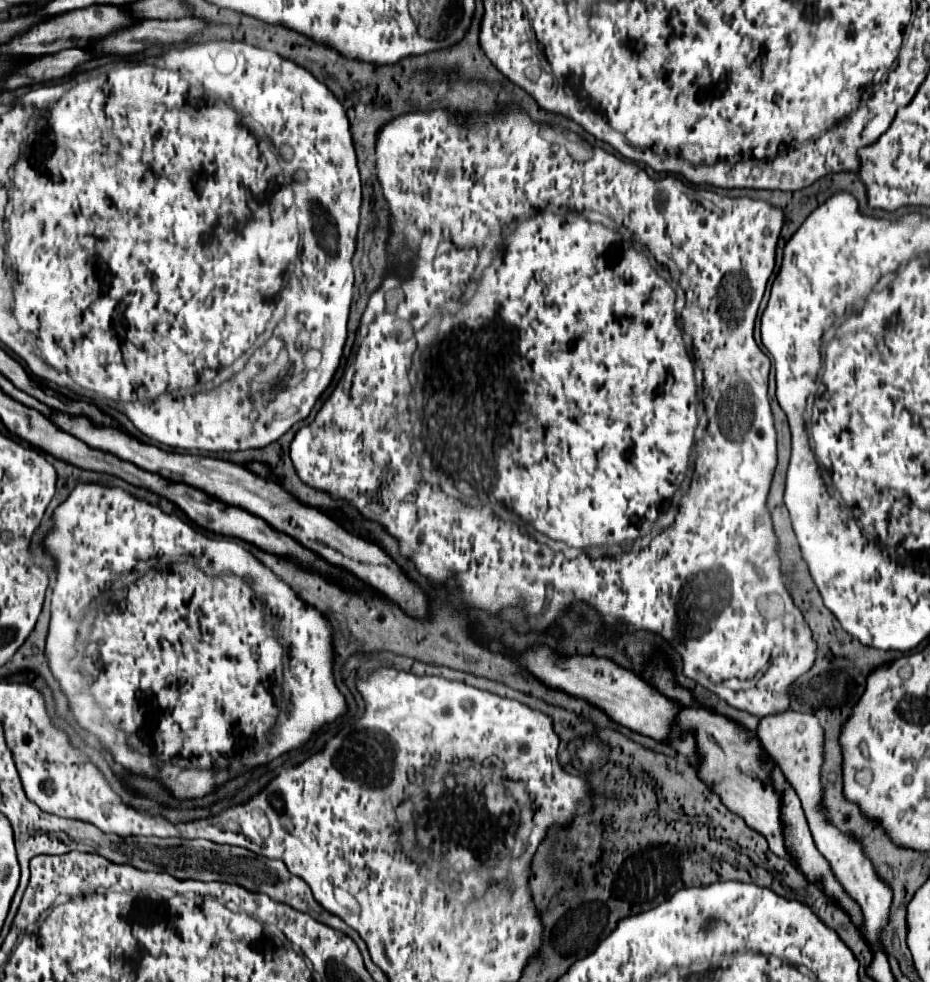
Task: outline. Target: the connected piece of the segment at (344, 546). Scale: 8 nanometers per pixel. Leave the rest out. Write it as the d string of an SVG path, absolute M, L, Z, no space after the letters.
M53 411L47 419L51 419L51 423L55 423L55 427L59 427L61 431L67 431L69 435L75 435L77 439L87 443L91 449L111 453L111 455L115 455L123 461L129 461L129 463L137 465L143 471L161 475L163 479L169 479L169 481L175 481L175 483L183 481L185 485L197 487L203 493L207 493L207 495L211 495L211 497L215 497L223 503L231 503L235 507L243 507L245 511L251 511L251 515L259 515L263 521L267 521L271 527L275 527L275 531L281 531L281 533L293 537L295 541L299 541L299 545L307 547L309 551L315 551L325 561L331 561L333 565L351 571L355 577L363 579L371 587L385 593L389 599L399 603L399 607L403 607L403 611L407 611L409 615L419 615L419 617L425 615L425 611L427 611L425 593L417 585L413 585L401 573L401 569L381 549L377 549L375 545L371 545L371 543L367 543L359 537L349 535L347 531L341 529L341 525L337 525L331 517L319 513L317 509L299 505L275 481L269 481L269 479L249 471L247 467L241 467L241 465L235 465L235 463L229 463L229 461L201 457L201 455L167 453L167 451L163 451L155 445L141 443L135 437L131 437L131 435L127 435L127 433L115 429L115 427L95 425L87 417L73 417L73 415L67 415L67 413L61 413L61 411L59 413Z

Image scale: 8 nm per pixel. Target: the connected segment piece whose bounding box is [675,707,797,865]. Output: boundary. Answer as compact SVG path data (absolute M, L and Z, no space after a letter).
M685 707L685 711L677 717L675 729L679 729L679 733L687 729L695 731L701 755L699 777L707 785L711 785L715 793L719 793L725 807L743 817L751 829L761 833L767 839L769 849L777 857L797 865L795 857L785 845L785 827L781 821L783 793L773 787L771 779L771 773L775 771L777 763L775 759L771 759L771 755L767 755L767 751L759 743L759 737L753 731L747 731L747 727L703 707Z

